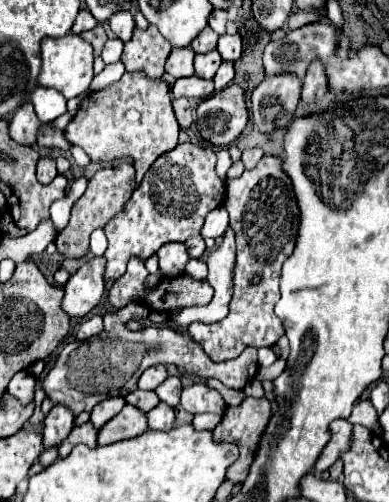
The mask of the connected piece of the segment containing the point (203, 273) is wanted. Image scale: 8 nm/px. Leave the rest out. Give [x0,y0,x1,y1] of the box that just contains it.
[183,259,208,281]

